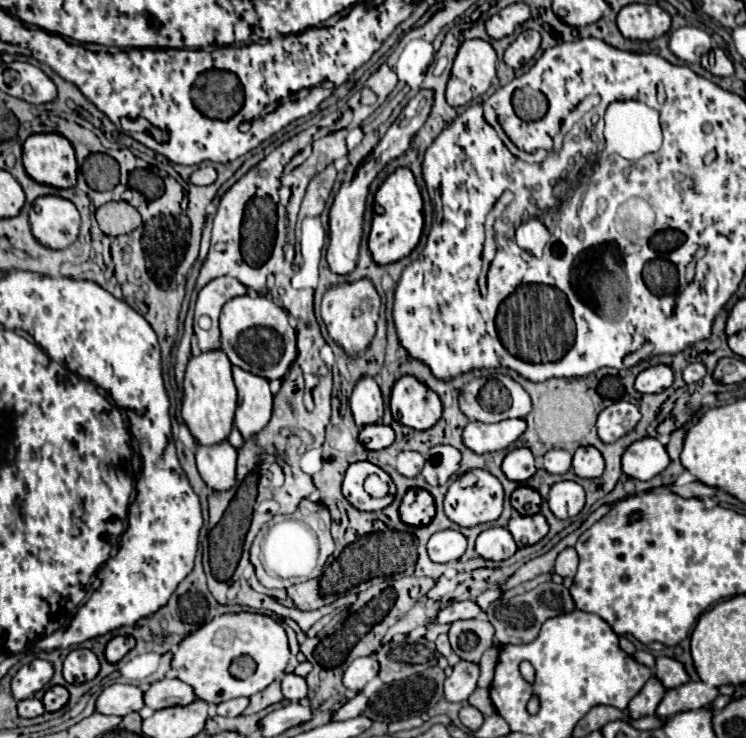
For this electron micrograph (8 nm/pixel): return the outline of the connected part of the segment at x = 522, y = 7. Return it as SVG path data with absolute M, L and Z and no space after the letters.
M516 2L506 6L504 10L500 10L498 14L494 14L488 22L486 22L486 32L490 38L498 40L498 38L506 38L510 36L518 26L522 26L526 20L530 18L530 10L524 2Z

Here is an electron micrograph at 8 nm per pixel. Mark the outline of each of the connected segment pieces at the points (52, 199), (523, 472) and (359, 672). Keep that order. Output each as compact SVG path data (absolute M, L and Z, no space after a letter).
M40 196L30 208L30 224L36 240L60 250L78 238L80 214L76 206L62 196Z
M516 448L506 454L502 472L514 482L526 482L536 472L536 460L528 448Z
M366 656L366 658L356 658L354 666L346 668L342 682L348 690L358 692L376 676L378 676L378 662L372 656Z

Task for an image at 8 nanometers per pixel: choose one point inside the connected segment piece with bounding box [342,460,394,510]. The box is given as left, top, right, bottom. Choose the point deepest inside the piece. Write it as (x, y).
(353, 486)

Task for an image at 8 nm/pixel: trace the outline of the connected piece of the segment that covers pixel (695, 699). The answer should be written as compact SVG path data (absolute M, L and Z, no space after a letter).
M686 682L678 688L666 690L662 702L658 704L656 716L668 718L678 712L698 710L698 708L708 706L716 696L718 696L718 688L706 686L704 682Z

